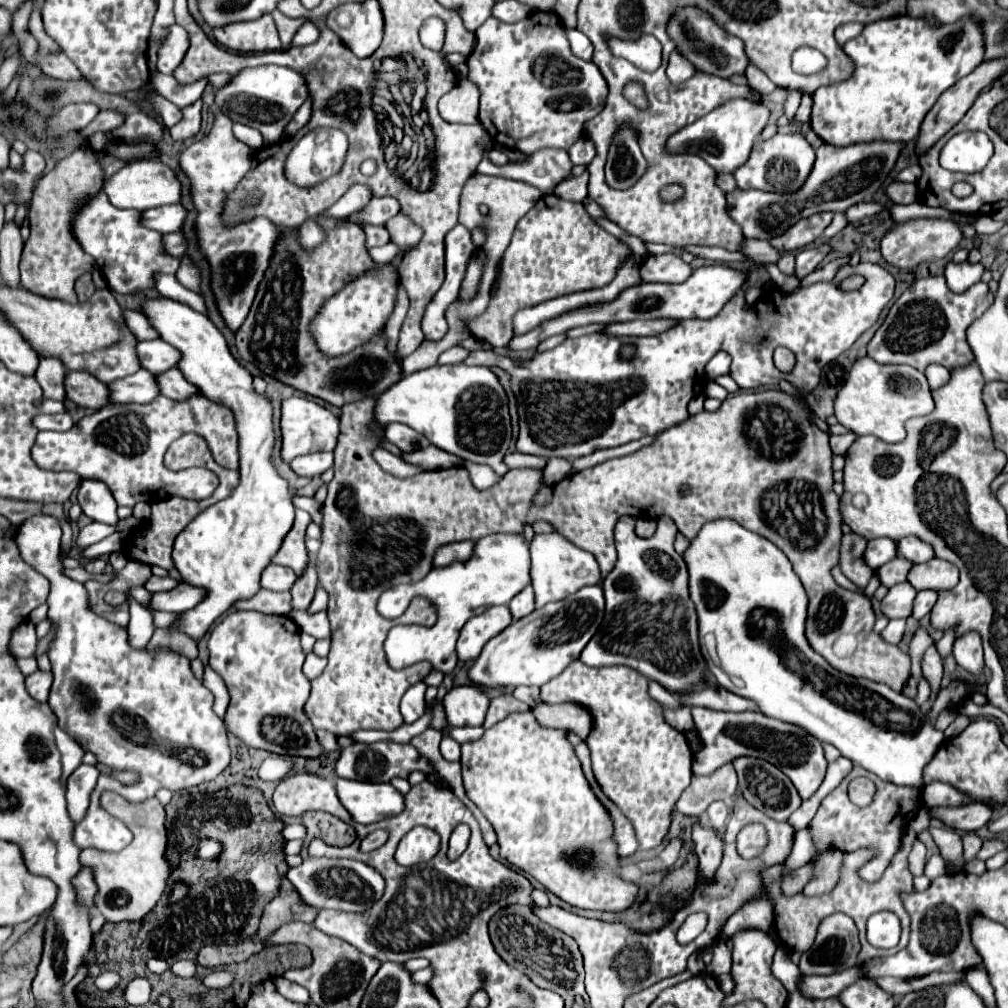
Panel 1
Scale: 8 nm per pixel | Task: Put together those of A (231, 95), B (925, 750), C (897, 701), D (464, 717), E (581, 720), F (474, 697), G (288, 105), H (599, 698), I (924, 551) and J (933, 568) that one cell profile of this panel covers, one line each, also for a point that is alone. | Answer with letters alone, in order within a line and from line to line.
A G
B C
D F
E
H
I
J

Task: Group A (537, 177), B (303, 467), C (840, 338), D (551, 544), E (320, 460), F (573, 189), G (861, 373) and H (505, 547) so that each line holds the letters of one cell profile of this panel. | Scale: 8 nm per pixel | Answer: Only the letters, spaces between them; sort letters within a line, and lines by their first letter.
A
B E
C
D
F
G
H

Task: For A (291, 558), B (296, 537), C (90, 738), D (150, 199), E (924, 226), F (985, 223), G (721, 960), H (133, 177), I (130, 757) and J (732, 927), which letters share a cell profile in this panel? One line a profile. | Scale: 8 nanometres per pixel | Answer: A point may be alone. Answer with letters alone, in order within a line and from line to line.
A B
C I
D H
E
F
G
J

